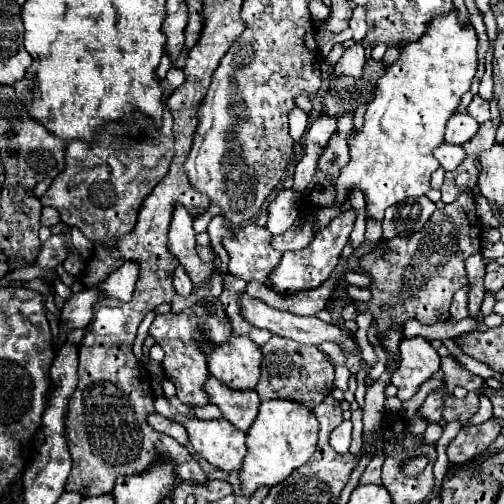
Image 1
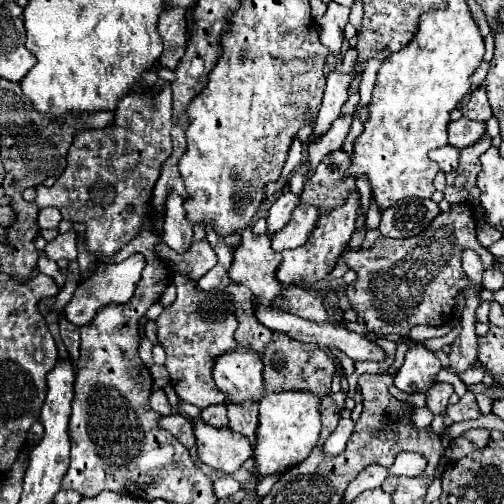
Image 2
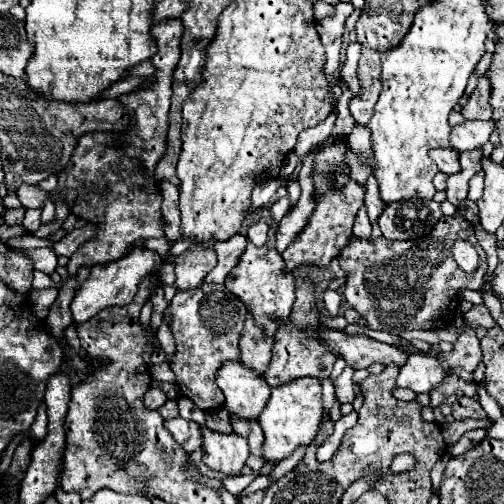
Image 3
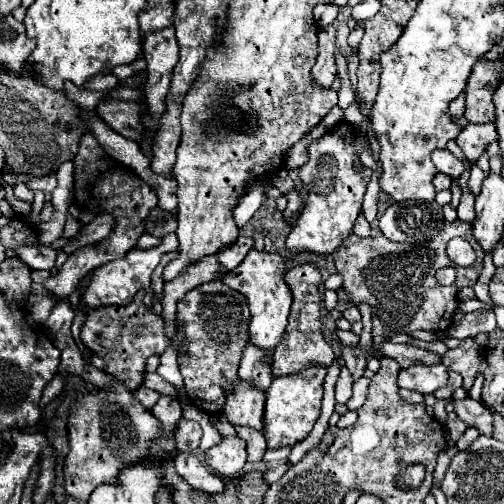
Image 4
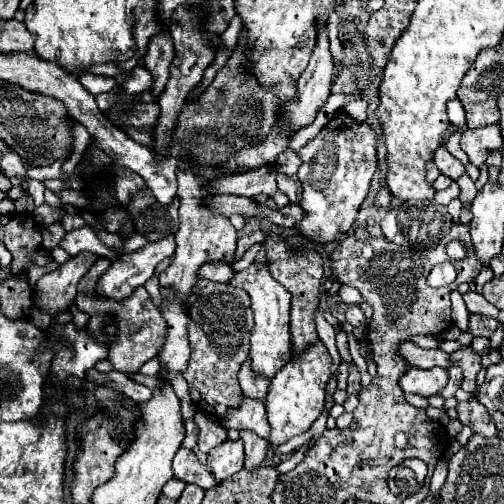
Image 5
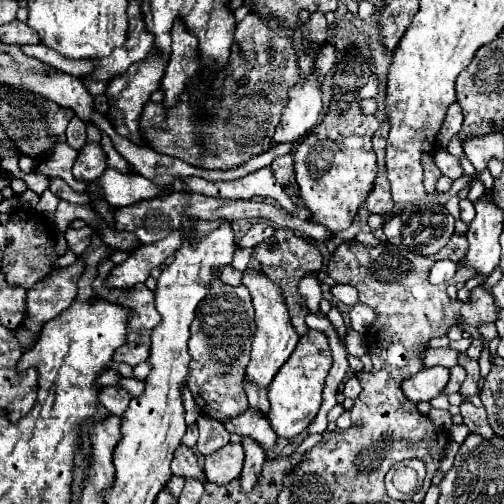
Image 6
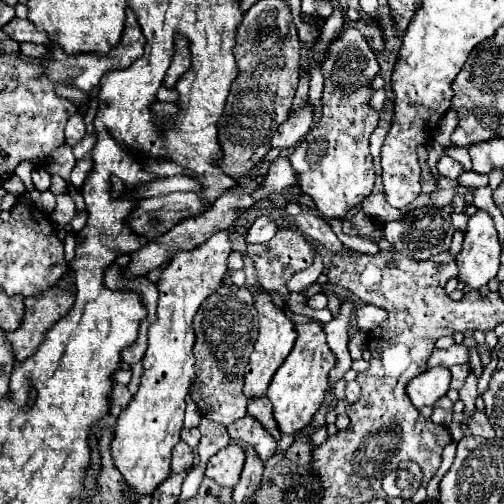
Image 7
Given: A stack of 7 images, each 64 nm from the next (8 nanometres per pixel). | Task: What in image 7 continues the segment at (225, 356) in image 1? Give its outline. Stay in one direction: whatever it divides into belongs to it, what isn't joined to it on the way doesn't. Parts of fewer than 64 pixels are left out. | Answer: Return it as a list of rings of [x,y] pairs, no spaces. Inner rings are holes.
[[[244,416],[228,426],[230,438],[240,438],[244,444],[252,444],[262,460],[268,460],[276,452],[276,440],[268,430],[252,416]]]

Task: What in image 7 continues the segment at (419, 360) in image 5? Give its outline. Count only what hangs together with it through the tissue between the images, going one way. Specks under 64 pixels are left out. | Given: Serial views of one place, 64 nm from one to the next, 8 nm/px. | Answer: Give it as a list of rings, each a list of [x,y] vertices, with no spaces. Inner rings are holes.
[[[454,344],[454,346],[446,348],[446,350],[434,348],[432,354],[430,354],[430,358],[428,358],[428,366],[430,366],[430,368],[432,368],[432,366],[450,368],[450,366],[454,366],[454,364],[466,364],[468,358],[470,358],[470,356],[468,356],[468,348]]]

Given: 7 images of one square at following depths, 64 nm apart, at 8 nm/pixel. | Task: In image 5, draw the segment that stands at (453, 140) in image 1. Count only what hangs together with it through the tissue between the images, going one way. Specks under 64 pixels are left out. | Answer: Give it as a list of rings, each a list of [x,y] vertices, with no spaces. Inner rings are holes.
[[[484,126],[484,128],[466,128],[460,138],[460,148],[468,154],[474,166],[482,166],[490,150],[500,150],[502,136],[498,126]]]

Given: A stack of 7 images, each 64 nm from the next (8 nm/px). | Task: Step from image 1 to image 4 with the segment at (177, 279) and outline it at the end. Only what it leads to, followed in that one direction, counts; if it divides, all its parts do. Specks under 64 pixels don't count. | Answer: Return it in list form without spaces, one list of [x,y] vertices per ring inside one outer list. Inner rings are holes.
[[[220,280],[206,282],[190,290],[180,302],[176,322],[188,340],[188,352],[178,358],[186,396],[204,412],[220,412],[226,402],[226,392],[236,380],[242,350],[248,340],[250,310],[244,296]]]

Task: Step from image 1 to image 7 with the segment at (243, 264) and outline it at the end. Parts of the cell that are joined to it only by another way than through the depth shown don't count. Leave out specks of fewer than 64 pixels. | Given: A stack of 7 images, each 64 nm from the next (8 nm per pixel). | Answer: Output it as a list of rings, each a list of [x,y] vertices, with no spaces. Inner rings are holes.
[[[266,290],[252,292],[254,294],[254,308],[258,310],[258,340],[254,344],[254,352],[250,356],[250,364],[246,368],[244,376],[244,394],[246,398],[256,398],[256,396],[266,396],[266,388],[270,386],[270,380],[274,372],[282,366],[286,356],[290,354],[294,340],[296,340],[296,330],[294,324],[286,318],[284,308],[276,306],[272,296]]]

